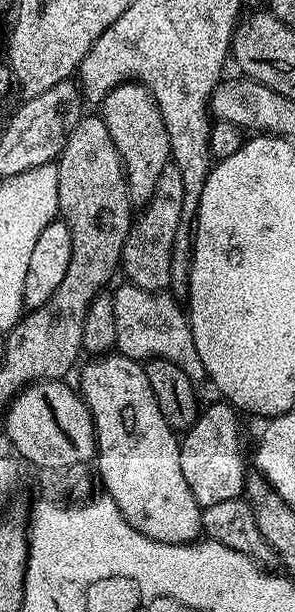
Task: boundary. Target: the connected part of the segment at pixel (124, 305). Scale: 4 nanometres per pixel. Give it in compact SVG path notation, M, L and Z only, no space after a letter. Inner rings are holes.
M122 284L118 291L113 291L116 308L117 349L131 356L161 356L172 360L196 384L207 381L204 360L196 352L196 340L192 340L192 328L185 309L180 307L179 299L166 292L145 290L140 286Z

